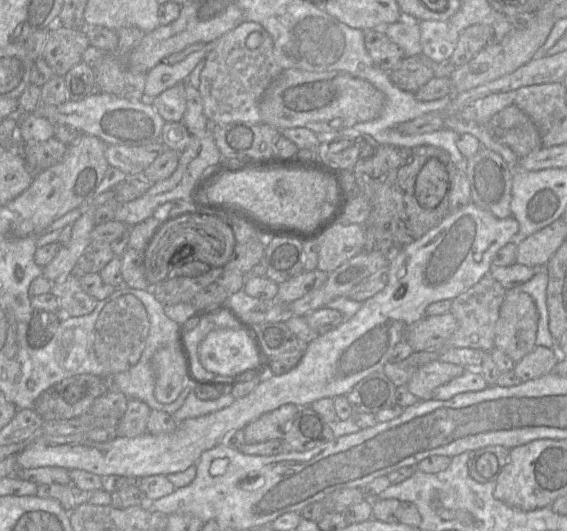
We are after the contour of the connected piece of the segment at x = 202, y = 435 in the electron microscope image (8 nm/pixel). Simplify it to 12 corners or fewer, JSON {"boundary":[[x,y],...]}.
{"boundary":[[472,202],[298,364],[170,433],[38,434],[17,469],[185,471],[282,405],[347,395],[427,307],[486,274],[519,223]]}

